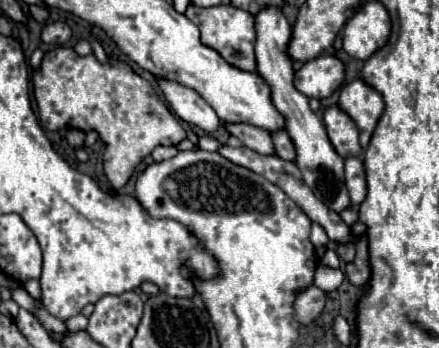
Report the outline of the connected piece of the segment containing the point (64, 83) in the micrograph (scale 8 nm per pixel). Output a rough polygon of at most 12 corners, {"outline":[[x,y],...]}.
{"outline":[[45,53],[45,129],[97,131],[121,189],[187,135],[127,63]]}

